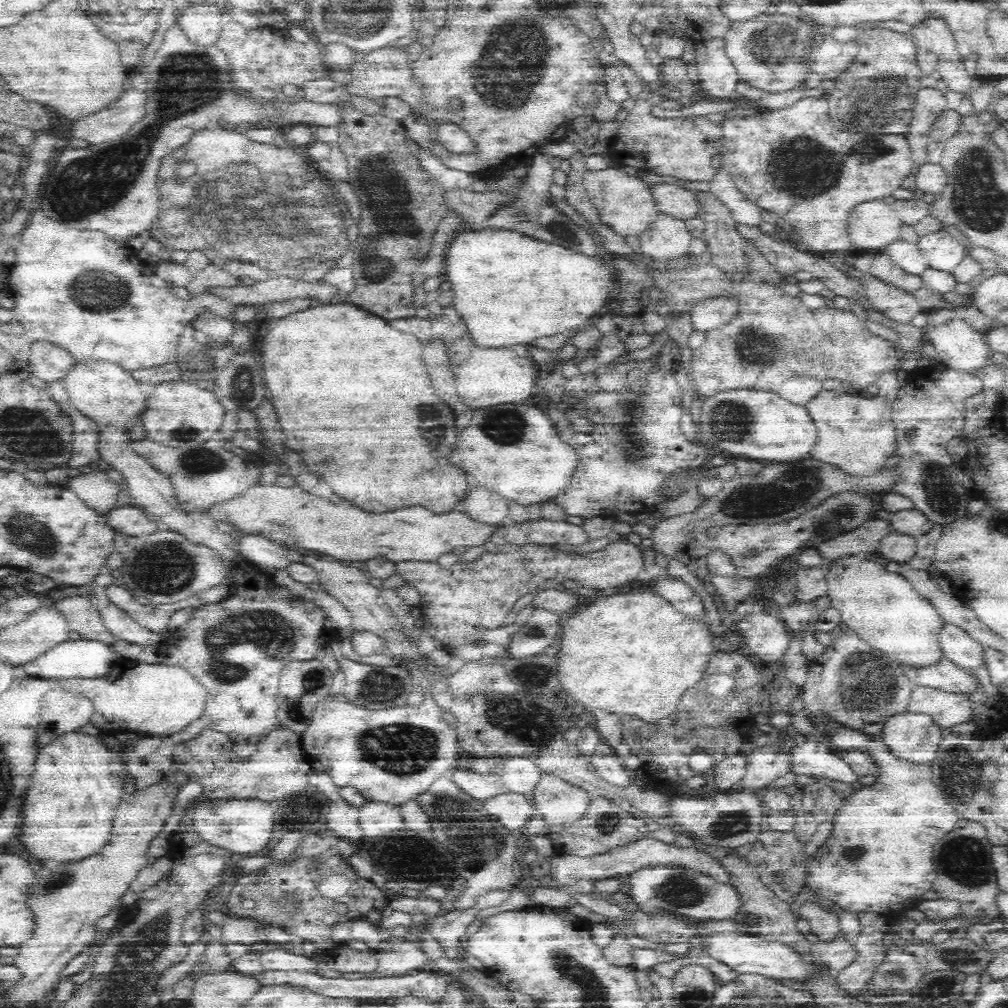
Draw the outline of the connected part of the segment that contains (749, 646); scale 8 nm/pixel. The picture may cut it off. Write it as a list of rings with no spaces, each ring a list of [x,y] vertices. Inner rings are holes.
[[[757,609],[748,616],[742,617],[740,622],[735,622],[731,629],[737,630],[741,639],[744,639],[745,652],[756,654],[768,665],[777,665],[786,656],[793,635],[783,620]]]

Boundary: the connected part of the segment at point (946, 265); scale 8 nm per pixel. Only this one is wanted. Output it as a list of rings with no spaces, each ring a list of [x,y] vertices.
[[[944,228],[921,236],[917,246],[930,268],[944,272],[952,273],[966,256],[964,246]]]

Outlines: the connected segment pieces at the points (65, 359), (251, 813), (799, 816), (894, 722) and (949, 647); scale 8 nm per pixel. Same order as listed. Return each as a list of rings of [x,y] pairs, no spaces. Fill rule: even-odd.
[[[44,340],[31,342],[28,361],[31,374],[48,383],[63,380],[77,363],[66,348]]]
[[[227,800],[202,802],[194,810],[194,826],[198,835],[212,846],[223,848],[240,854],[241,856],[252,856],[268,848],[272,842],[272,832],[274,832],[274,810],[266,802],[258,800]]]
[[[818,777],[816,782],[800,787],[802,803],[795,811],[793,831],[804,841],[812,840],[820,824],[830,822],[845,800],[857,792],[858,786]]]
[[[906,710],[888,717],[879,737],[894,757],[930,766],[938,752],[942,731],[928,714]]]
[[[944,623],[939,632],[939,647],[944,658],[964,670],[978,670],[984,664],[982,643],[972,640],[965,630]]]

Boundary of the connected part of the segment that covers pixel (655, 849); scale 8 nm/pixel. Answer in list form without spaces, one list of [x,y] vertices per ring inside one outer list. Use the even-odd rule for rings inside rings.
[[[642,838],[638,842],[630,842],[626,846],[614,848],[608,854],[600,854],[600,856],[592,856],[592,858],[580,858],[570,854],[555,855],[551,860],[552,877],[554,881],[558,881],[558,885],[570,885],[578,882],[578,880],[598,880],[604,878],[618,878],[620,876],[629,876],[636,870],[640,870],[645,866],[668,865],[688,867],[702,873],[710,875],[718,882],[728,882],[729,874],[726,869],[711,856],[708,856],[704,851],[696,850],[694,847],[678,847],[670,845],[654,838]]]

